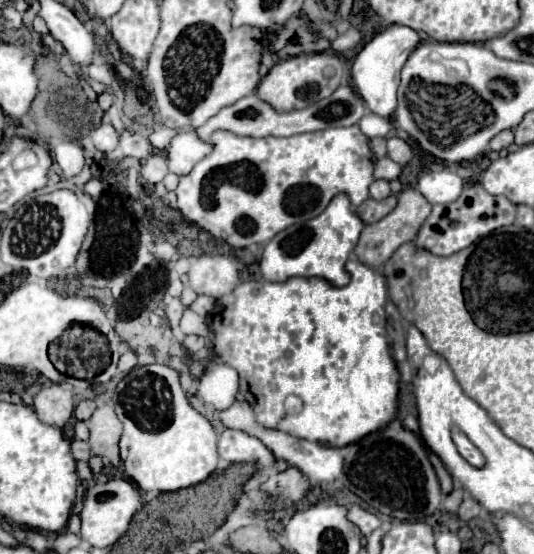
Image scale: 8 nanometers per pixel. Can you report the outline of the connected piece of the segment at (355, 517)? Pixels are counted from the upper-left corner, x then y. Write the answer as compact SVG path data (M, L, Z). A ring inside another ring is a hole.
M359 504L347 506L347 518L361 530L363 536L369 536L375 528L381 526L381 518L377 518L377 516L371 514L369 510L361 508Z

